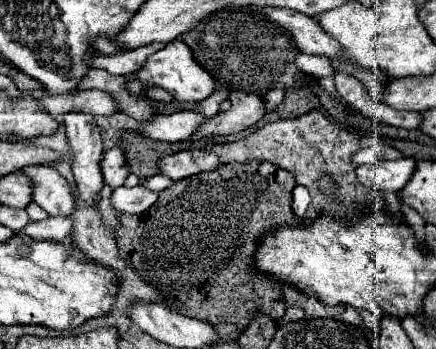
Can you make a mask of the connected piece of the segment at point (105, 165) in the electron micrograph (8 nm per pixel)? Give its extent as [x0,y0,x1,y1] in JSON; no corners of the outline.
[101,147,129,189]

